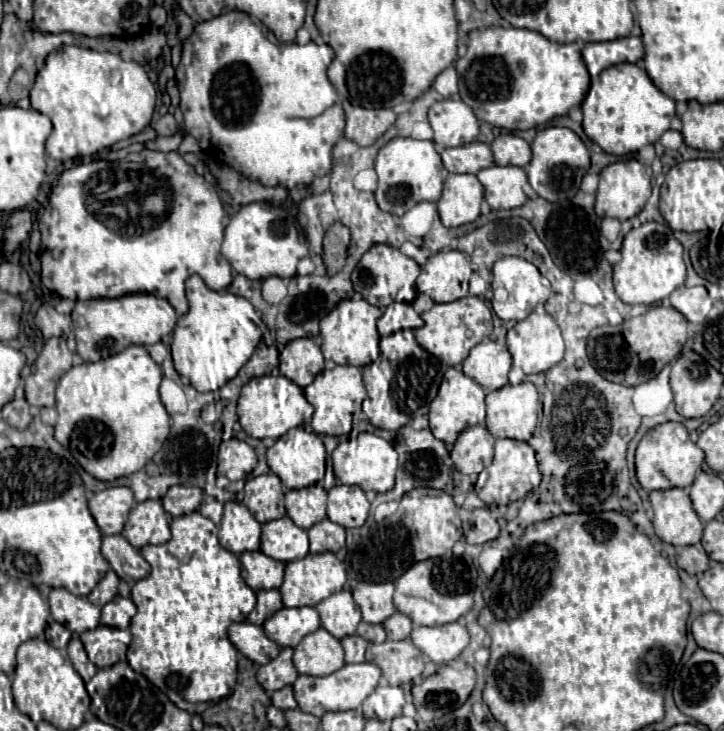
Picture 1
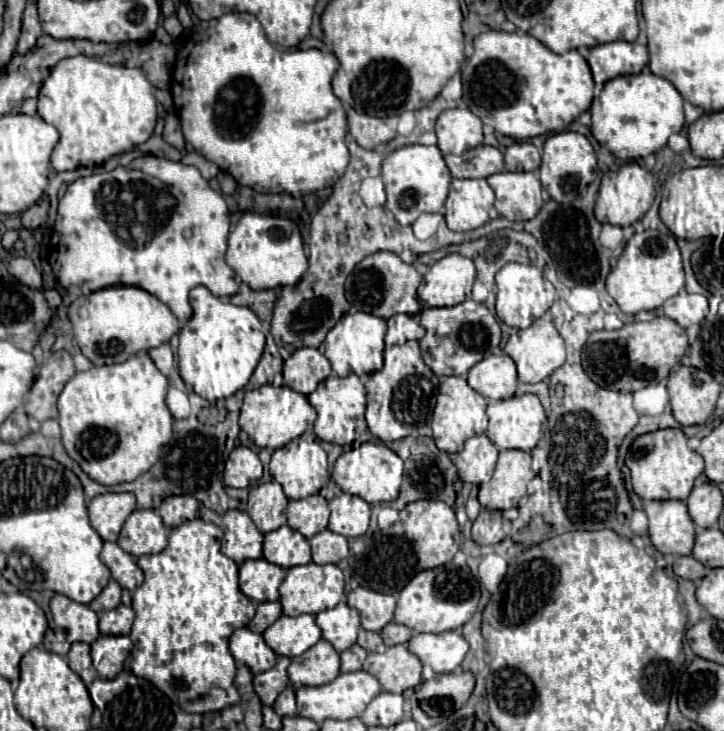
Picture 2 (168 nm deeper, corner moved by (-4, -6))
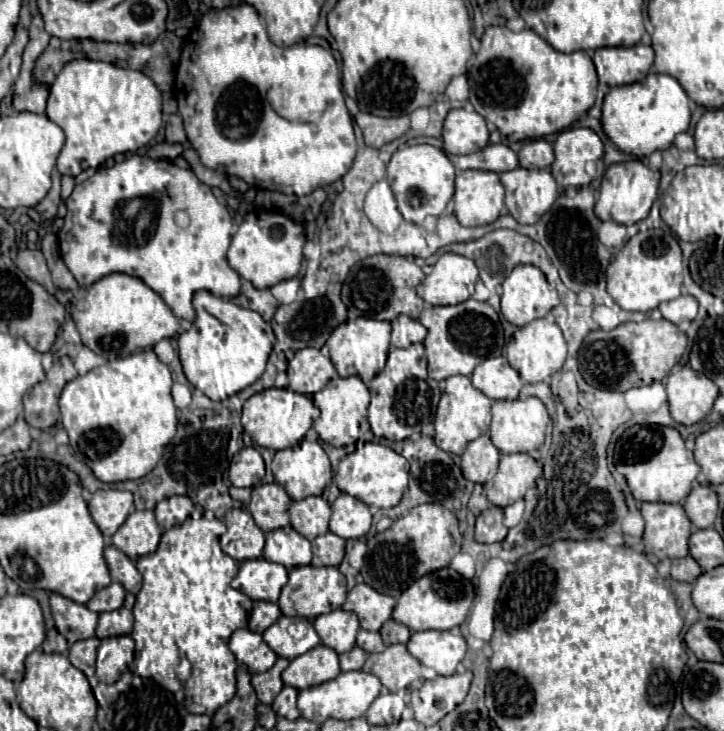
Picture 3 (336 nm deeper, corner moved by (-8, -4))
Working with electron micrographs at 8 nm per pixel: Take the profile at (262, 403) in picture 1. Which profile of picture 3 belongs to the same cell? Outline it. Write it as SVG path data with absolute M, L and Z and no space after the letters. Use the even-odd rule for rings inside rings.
M268 388L246 400L242 410L242 426L254 444L272 450L284 450L298 444L319 415L320 411L310 396L292 392L290 388Z

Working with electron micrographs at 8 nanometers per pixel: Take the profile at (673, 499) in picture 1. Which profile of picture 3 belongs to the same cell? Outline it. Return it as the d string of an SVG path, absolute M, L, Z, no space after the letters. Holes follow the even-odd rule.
M644 502L640 506L644 516L644 552L662 558L688 556L688 538L692 524L680 504Z

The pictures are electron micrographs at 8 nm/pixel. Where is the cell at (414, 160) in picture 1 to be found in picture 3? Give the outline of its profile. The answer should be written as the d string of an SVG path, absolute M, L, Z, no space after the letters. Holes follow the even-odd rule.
M416 144L400 148L392 154L388 164L388 182L398 200L398 210L404 220L422 224L426 216L440 216L446 204L454 196L454 166L448 160L446 152L430 146L430 144Z

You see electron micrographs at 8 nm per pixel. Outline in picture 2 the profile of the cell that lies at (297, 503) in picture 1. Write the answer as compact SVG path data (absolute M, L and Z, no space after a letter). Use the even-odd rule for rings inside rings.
M316 494L302 500L290 500L286 516L290 528L298 530L306 538L312 538L314 534L326 530L330 508L326 498Z

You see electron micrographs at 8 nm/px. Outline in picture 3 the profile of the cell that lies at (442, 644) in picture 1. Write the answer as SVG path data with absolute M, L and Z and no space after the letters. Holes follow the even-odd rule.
M458 630L416 632L410 636L406 646L420 664L434 668L442 676L454 674L468 650L466 640Z

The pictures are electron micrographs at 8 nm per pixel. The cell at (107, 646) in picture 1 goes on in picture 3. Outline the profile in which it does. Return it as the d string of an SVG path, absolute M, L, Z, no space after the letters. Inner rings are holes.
M114 636L104 638L98 648L96 660L96 678L100 682L112 684L127 669L134 658L134 640L130 636Z

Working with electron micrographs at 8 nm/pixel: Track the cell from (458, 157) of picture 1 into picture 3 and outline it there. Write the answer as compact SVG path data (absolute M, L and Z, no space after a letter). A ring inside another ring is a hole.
M488 144L480 152L474 154L464 154L464 156L448 156L450 162L460 168L460 170L492 170L492 172L508 172L518 168L518 154L510 150L506 144Z

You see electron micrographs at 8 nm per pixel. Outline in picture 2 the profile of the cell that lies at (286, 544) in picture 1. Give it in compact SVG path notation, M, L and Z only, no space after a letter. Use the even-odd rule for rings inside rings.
M290 526L264 534L264 558L284 570L312 562L308 540Z

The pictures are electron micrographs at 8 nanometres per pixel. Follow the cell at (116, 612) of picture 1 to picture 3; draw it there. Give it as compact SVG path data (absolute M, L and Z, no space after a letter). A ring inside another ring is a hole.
M118 608L112 612L102 612L98 618L98 628L96 628L96 636L102 638L110 638L110 636L124 636L132 632L132 624L134 624L134 616L128 608Z

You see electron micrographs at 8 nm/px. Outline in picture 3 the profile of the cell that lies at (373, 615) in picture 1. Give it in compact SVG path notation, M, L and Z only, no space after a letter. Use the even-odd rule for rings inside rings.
M356 584L350 592L346 602L342 604L344 610L354 612L360 620L360 628L364 630L380 630L380 626L392 618L394 598L376 592L368 584Z

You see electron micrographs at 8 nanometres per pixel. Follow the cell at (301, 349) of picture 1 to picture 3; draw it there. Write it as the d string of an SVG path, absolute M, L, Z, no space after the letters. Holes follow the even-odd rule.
M302 348L288 364L290 388L300 394L316 394L336 374L330 358L316 348Z

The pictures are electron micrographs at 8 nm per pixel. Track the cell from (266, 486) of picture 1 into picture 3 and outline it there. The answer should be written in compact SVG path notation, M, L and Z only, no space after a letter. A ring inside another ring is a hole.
M272 482L272 484L260 484L252 488L252 502L248 506L254 522L258 524L260 530L270 532L276 528L288 526L288 506L290 506L290 496L286 490Z

